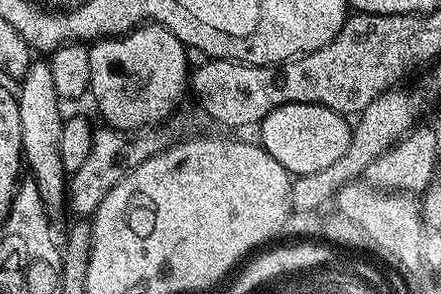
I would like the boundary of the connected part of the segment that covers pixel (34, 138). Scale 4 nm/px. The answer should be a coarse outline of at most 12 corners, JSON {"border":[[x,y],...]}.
{"border":[[31,62],[16,98],[21,158],[47,208],[65,202],[64,114],[49,62]]}

